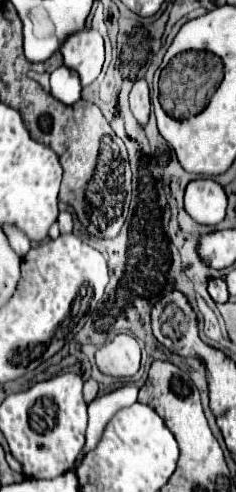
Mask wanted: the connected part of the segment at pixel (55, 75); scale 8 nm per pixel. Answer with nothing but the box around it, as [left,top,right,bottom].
[51,67,81,105]

